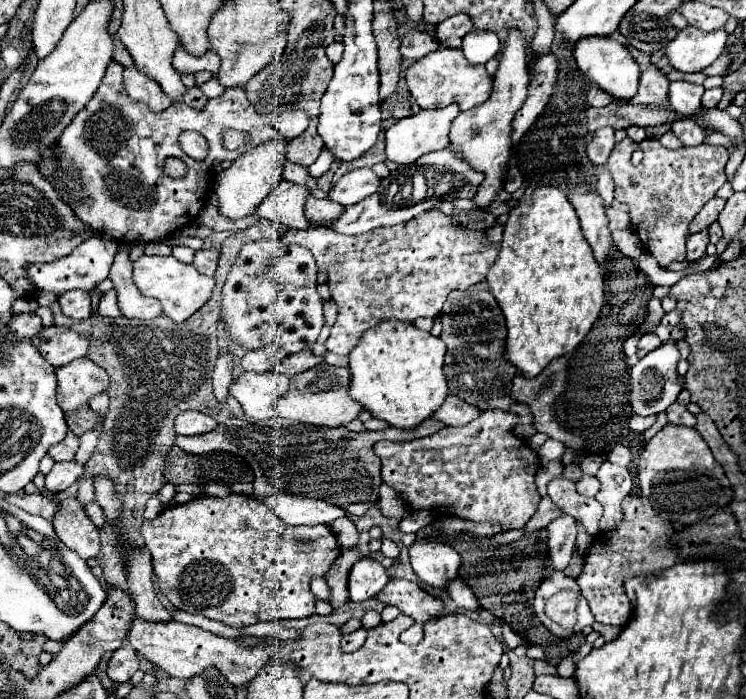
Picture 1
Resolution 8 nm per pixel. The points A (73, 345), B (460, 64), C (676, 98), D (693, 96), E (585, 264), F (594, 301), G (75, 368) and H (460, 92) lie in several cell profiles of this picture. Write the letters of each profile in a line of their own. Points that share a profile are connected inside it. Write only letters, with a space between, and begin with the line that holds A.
A
B H
C D
E F
G

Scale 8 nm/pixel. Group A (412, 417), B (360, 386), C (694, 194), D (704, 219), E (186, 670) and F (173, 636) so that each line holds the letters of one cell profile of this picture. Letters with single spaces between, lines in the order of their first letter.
A B
C
D
E F

